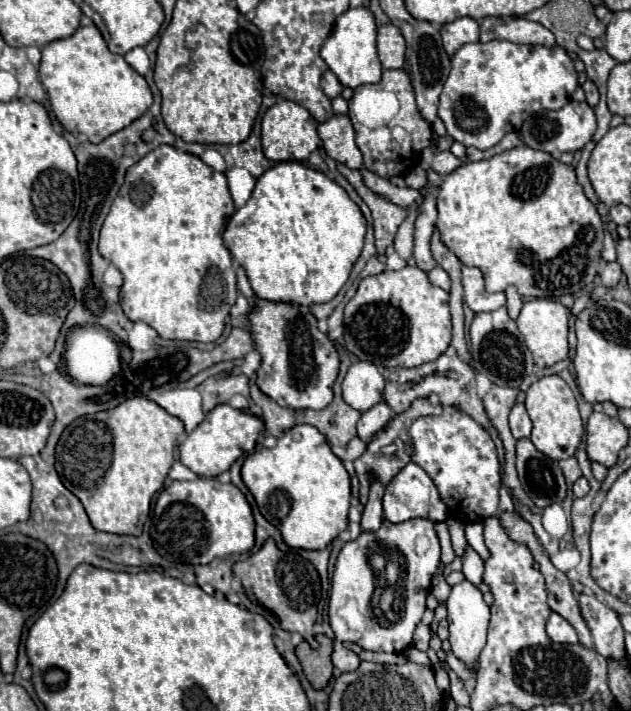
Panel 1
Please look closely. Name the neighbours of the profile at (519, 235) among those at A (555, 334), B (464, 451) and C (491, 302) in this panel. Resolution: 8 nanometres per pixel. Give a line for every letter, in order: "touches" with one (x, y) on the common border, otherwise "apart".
A: touches (540, 297)
B: apart
C: touches (483, 279)

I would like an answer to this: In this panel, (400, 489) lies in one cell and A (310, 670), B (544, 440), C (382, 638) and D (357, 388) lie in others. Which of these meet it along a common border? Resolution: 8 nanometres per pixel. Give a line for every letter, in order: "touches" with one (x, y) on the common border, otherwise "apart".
A: apart
B: apart
C: touches (409, 519)
D: apart

